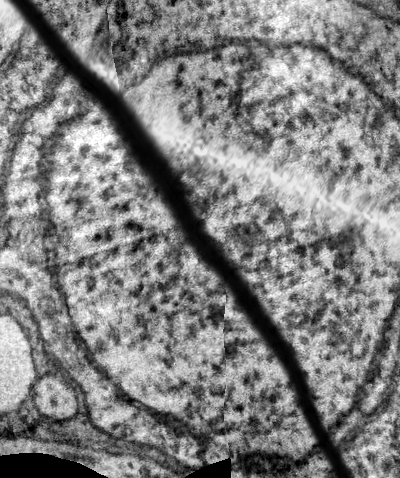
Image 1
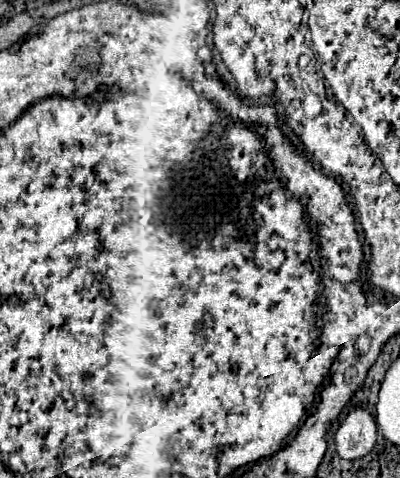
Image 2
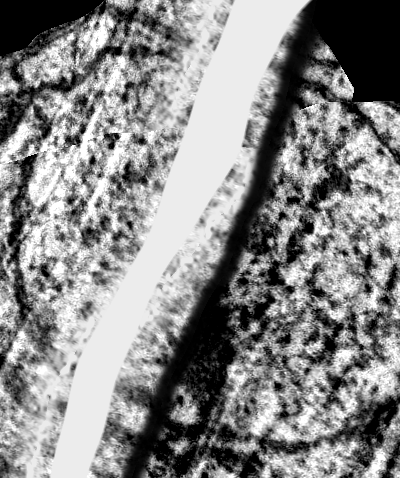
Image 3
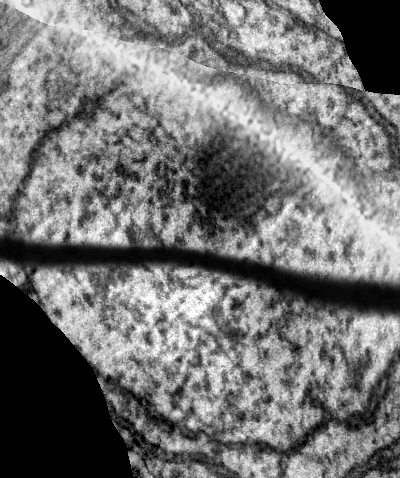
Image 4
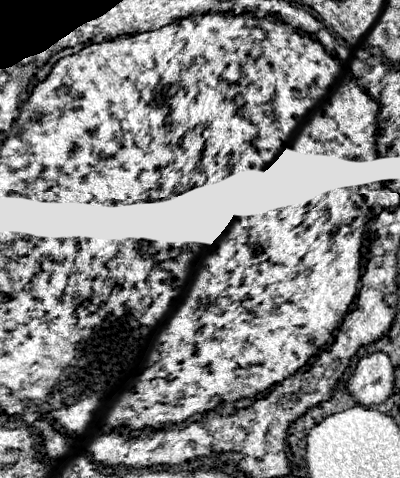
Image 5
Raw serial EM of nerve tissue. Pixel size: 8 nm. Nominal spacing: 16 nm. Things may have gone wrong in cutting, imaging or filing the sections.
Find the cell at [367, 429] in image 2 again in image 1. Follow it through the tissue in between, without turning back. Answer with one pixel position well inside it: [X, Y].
[54, 399]

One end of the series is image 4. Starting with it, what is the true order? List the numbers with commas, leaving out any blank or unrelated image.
4, 2, 3, 5, 1

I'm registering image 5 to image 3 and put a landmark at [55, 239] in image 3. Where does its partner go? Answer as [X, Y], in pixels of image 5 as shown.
[272, 337]

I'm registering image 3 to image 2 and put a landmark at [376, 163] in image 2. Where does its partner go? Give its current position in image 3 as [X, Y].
[102, 469]

